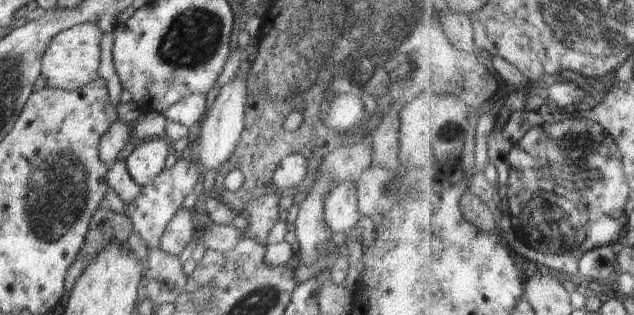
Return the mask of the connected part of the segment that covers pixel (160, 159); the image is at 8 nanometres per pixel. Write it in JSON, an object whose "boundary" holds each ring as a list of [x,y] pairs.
{"boundary":[[[166,137],[144,140],[137,144],[125,160],[128,174],[142,187],[152,184],[166,168],[166,158],[172,152],[170,141]]]}

